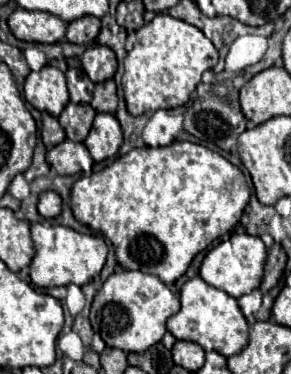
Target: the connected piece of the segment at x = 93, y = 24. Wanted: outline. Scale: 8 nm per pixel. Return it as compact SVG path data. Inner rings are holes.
M82 16L80 20L68 22L66 38L68 42L74 42L74 44L90 44L96 40L98 32L100 32L100 18Z

